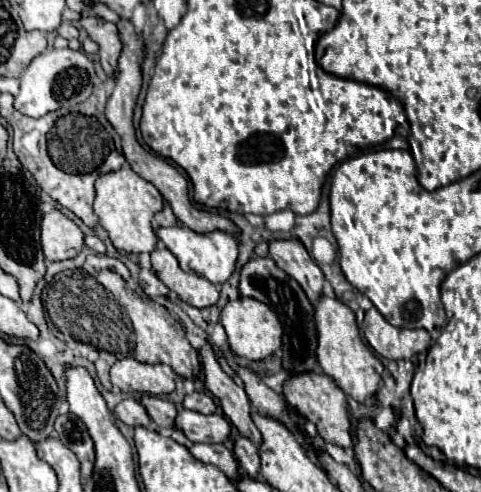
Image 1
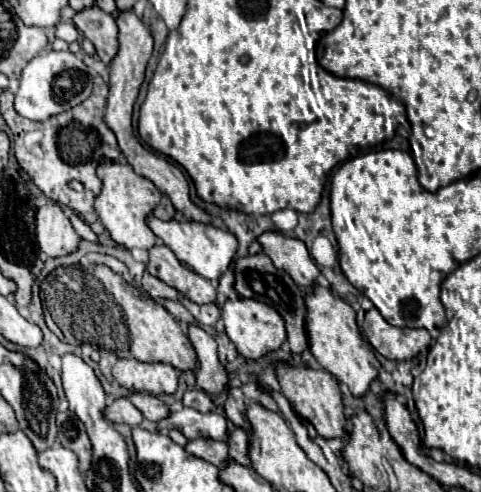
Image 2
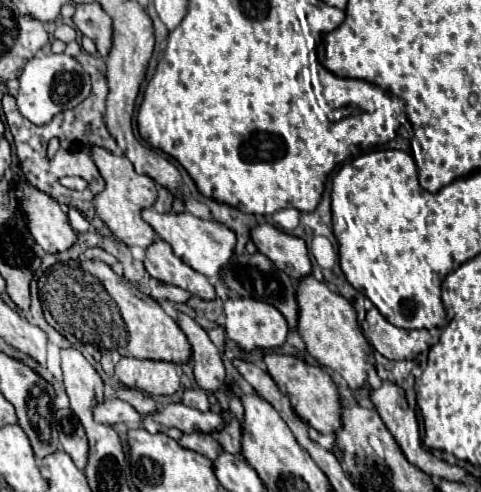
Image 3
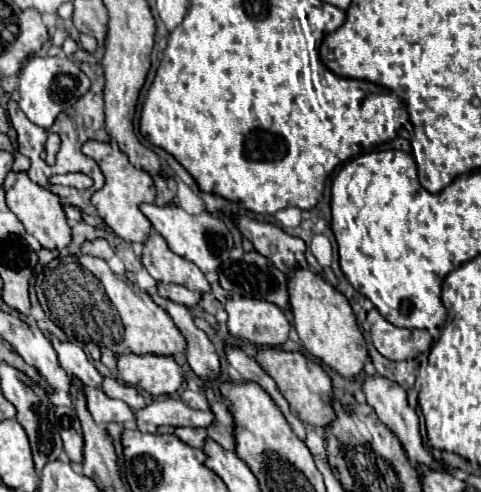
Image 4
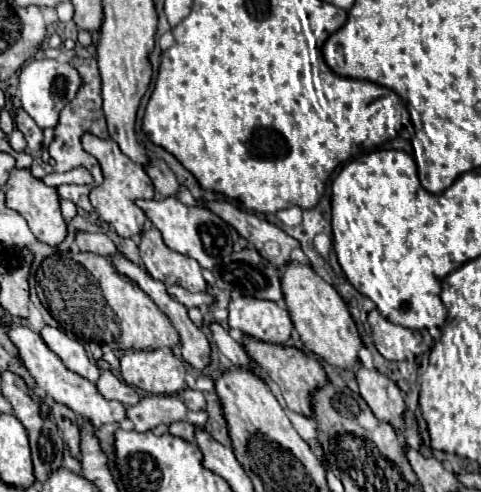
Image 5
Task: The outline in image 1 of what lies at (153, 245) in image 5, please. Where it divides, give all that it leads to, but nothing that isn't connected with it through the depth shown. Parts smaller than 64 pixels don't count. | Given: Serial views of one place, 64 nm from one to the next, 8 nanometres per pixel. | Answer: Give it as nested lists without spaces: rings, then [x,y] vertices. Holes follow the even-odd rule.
[[[156,248],[152,252],[152,270],[182,302],[190,306],[208,308],[218,302],[218,288],[198,274],[184,272],[178,266],[176,256],[166,248]]]

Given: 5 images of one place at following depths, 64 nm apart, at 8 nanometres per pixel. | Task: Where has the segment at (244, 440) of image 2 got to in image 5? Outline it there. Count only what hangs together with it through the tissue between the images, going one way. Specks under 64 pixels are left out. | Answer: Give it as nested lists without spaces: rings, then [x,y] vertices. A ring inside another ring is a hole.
[[[206,394],[206,400],[208,400],[206,412],[208,412],[210,420],[208,420],[208,424],[204,426],[204,430],[206,430],[214,440],[218,440],[220,444],[230,446],[230,440],[228,440],[228,424],[226,424],[226,418],[224,418],[224,412],[222,412],[222,406],[220,406],[218,396]]]

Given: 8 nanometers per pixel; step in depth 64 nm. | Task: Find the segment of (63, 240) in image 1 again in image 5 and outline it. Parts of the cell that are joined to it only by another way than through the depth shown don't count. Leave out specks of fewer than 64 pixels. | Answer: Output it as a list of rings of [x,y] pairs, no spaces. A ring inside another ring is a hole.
[[[12,170],[10,178],[4,186],[4,192],[6,192],[6,206],[16,210],[28,222],[28,228],[40,242],[44,242],[48,246],[62,244],[62,240],[68,234],[68,228],[62,218],[62,212],[60,212],[60,198],[56,194],[56,188],[50,188],[42,180],[34,178],[30,174],[30,170]]]

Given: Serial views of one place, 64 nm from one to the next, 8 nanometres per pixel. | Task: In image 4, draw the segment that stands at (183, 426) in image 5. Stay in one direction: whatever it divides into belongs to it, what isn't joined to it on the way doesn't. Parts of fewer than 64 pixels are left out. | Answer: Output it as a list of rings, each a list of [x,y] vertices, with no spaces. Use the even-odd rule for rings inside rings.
[[[176,428],[176,436],[192,446],[192,448],[204,448],[204,440],[208,440],[208,434],[206,434],[206,428]]]

